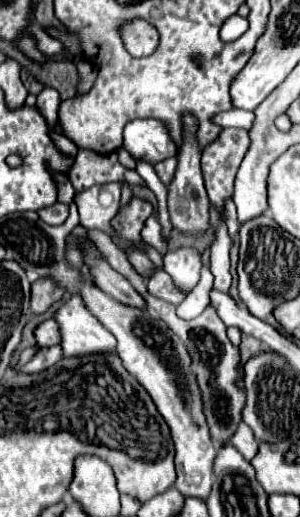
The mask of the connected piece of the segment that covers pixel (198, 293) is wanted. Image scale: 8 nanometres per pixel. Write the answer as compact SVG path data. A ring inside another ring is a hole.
M210 265L203 266L201 269L200 283L192 289L192 293L188 295L188 299L178 305L178 311L176 313L178 313L180 319L198 317L206 309L206 305L210 303L212 281L214 281L214 275L210 271Z

